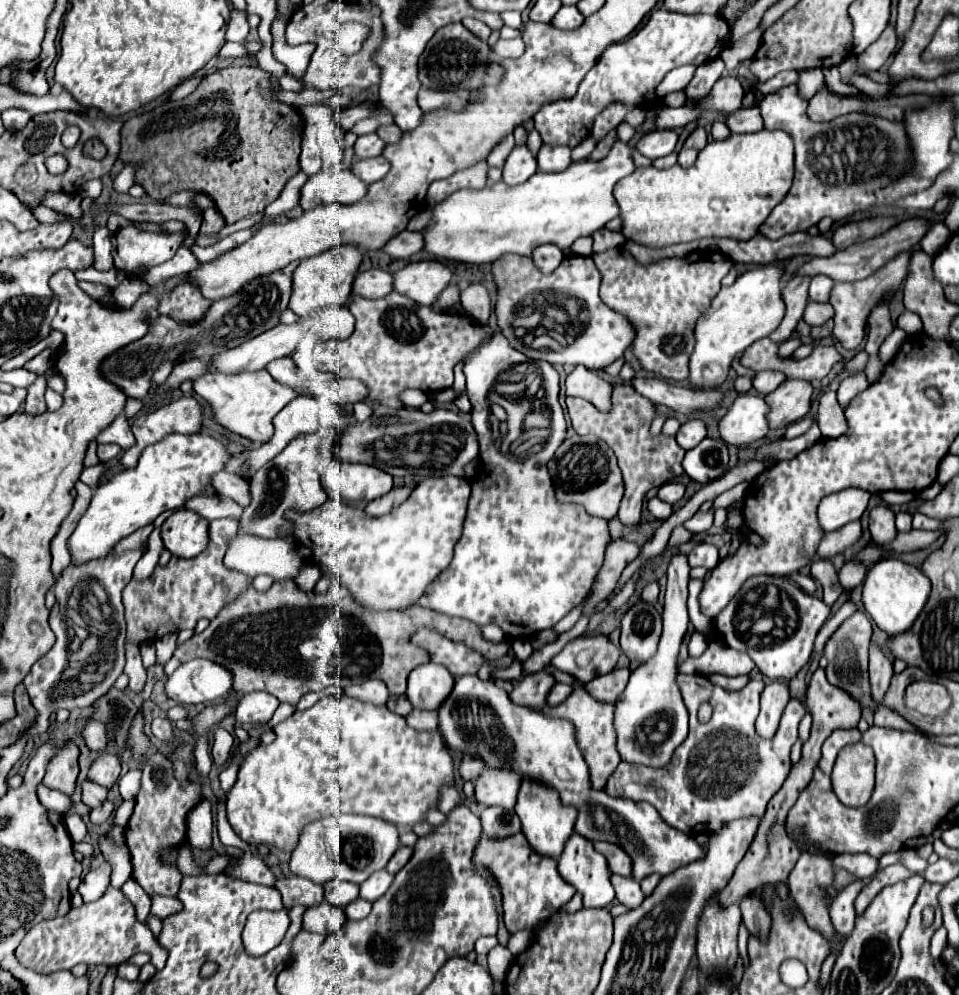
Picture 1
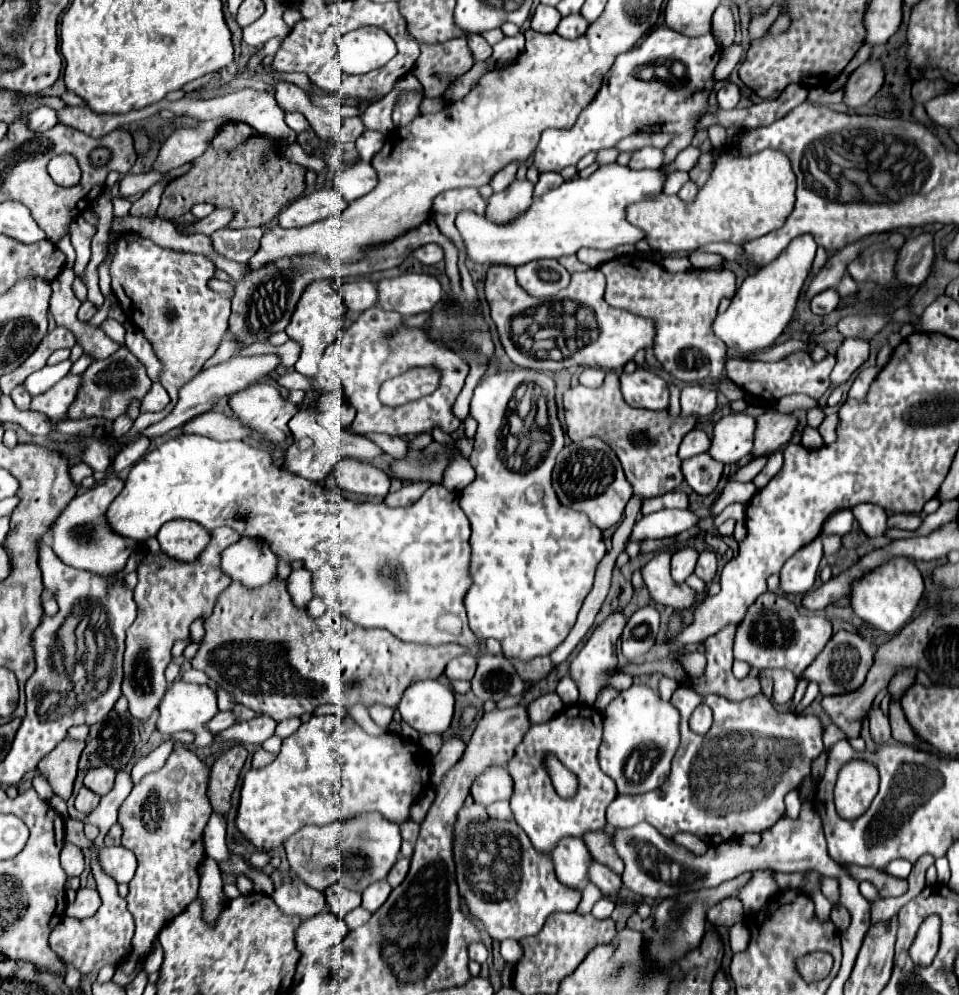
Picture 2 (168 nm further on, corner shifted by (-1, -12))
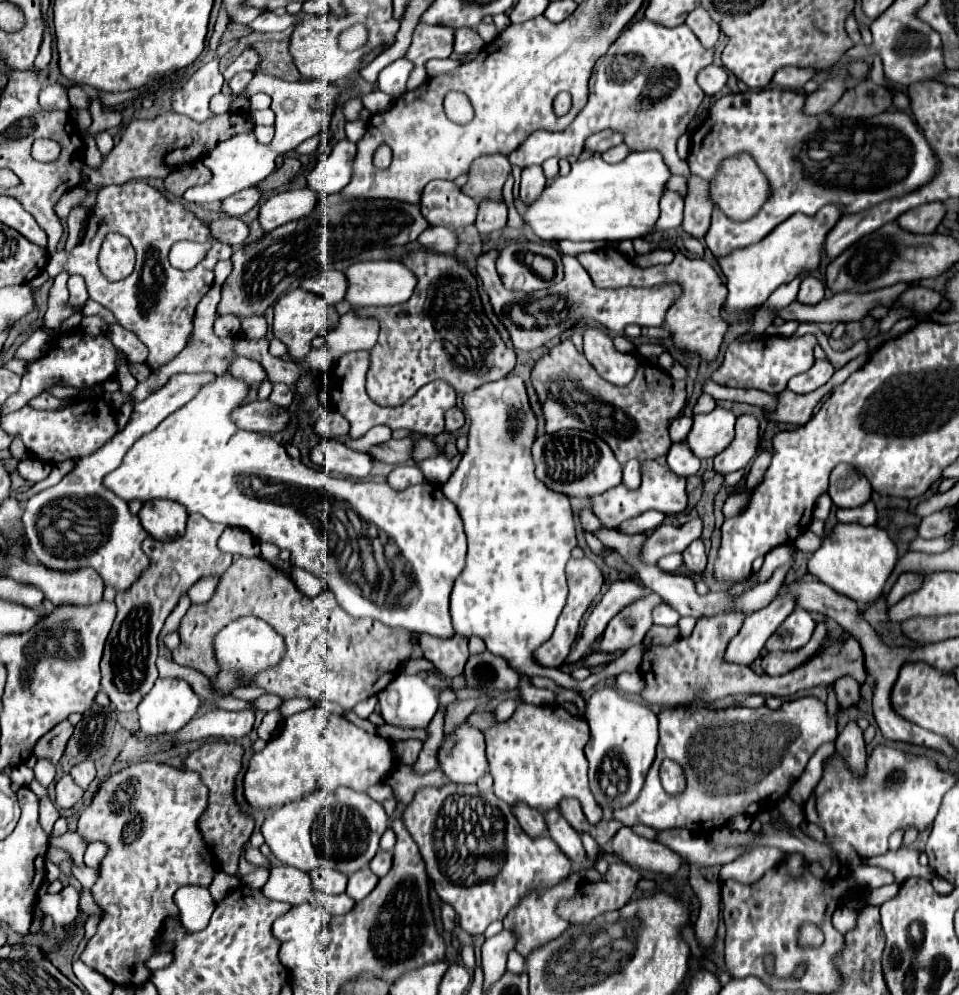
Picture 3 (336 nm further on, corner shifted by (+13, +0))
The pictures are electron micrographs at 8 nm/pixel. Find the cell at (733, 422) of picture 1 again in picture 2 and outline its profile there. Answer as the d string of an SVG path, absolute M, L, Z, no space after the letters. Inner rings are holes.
M729 413L713 429L711 457L721 463L737 463L751 455L755 439L755 419L747 413Z

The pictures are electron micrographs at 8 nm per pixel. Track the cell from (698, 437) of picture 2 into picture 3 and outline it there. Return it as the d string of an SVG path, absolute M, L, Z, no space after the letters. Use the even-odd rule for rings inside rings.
M681 415L681 417L673 419L673 421L671 421L671 425L669 425L669 435L671 435L671 441L673 441L673 443L685 441L687 433L691 431L691 425L693 425L693 419L691 419L691 417Z

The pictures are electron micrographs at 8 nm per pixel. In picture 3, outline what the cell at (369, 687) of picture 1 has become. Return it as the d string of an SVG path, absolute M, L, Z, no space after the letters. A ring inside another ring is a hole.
M369 697L369 699L365 699L365 701L361 701L353 711L361 717L361 719L367 719L371 713L373 713L373 709L375 709L375 705L377 705L377 697Z

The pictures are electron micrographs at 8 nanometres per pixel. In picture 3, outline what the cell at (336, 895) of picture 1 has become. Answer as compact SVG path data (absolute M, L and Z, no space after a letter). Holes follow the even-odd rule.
M317 867L309 871L311 883L315 891L325 891L325 893L343 893L347 887L347 875L331 869L331 867Z

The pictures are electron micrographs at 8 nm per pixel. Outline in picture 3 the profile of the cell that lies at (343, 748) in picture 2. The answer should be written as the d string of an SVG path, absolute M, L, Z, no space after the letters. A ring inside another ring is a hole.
M313 707L313 709L287 717L283 721L279 735L273 737L263 751L253 755L253 759L249 761L245 779L243 779L245 797L253 807L273 809L273 807L291 803L295 799L301 799L301 795L315 791L315 789L335 791L337 787L351 787L355 791L367 791L371 785L383 781L383 775L391 771L393 763L395 763L395 755L387 739L379 735L369 735L361 727L347 721L345 717L333 715L323 707Z

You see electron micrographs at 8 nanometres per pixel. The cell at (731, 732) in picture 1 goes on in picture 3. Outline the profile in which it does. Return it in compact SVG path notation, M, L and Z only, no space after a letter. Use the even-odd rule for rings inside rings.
M801 697L793 699L791 707L783 705L779 711L769 711L765 707L761 709L721 709L721 711L709 711L703 707L703 701L695 701L691 709L665 709L659 715L659 745L657 754L647 773L647 781L643 785L643 791L637 799L637 803L631 803L629 807L611 813L613 819L625 823L625 825L647 825L655 831L671 829L671 827L685 827L691 833L707 835L715 827L727 825L735 815L749 813L755 815L759 809L767 811L771 809L779 797L789 793L789 781L799 779L807 761L811 755L823 745L833 743L837 739L837 715L829 717L827 705L819 701L817 697ZM663 759L677 761L687 775L687 789L679 795L667 795L659 781L659 765Z

